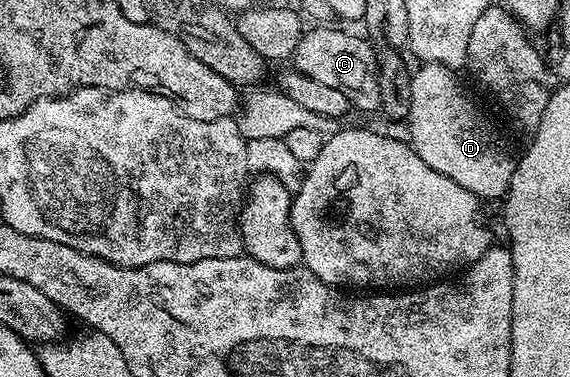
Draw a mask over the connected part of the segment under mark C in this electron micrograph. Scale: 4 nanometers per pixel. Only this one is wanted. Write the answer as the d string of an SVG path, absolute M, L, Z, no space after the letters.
M314 26L311 32L310 29L303 31L300 46L292 57L293 67L308 78L316 78L316 82L324 82L324 86L332 86L332 90L340 90L350 99L351 105L377 109L381 96L374 45L361 35L353 36L336 27Z

